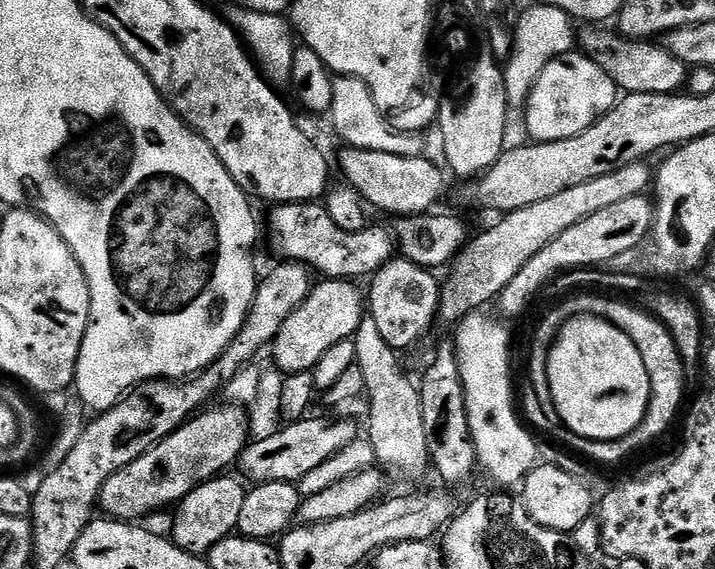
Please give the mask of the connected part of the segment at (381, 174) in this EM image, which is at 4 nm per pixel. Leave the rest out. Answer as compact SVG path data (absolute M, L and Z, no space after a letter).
M344 146L339 149L339 158L340 168L344 171L343 179L360 194L365 205L373 209L376 207L380 212L389 212L392 218L431 213L444 192L445 173L442 168L440 173L439 166L431 164L427 155L399 156L382 154L380 150Z

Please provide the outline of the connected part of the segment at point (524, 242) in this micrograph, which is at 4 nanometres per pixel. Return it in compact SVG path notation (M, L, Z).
M648 162L631 164L614 170L614 174L602 174L602 178L590 178L590 182L582 182L582 186L570 186L570 190L562 190L562 194L554 194L554 198L546 198L542 202L534 202L534 206L522 206L522 210L501 215L497 219L500 221L493 228L478 233L476 237L473 235L451 265L452 273L449 274L448 281L446 279L443 281L440 289L439 323L456 326L472 312L487 309L487 304L491 300L493 303L499 297L500 291L510 286L510 278L514 278L514 274L518 274L518 270L522 270L522 266L526 266L526 262L534 258L534 254L538 254L542 246L550 246L550 242L554 242L558 234L570 230L570 226L578 226L578 222L590 218L590 214L606 210L606 206L615 206L617 202L626 202L626 198L645 195L654 184L654 168L650 165Z

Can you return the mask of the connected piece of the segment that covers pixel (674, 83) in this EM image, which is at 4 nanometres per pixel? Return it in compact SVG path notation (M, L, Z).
M588 26L578 36L578 44L587 55L593 57L617 89L624 94L676 94L687 85L689 65L683 64L667 46L660 42L630 40L619 31L607 32L604 26Z

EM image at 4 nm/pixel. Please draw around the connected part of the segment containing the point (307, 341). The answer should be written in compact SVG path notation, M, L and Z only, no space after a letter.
M321 279L306 302L302 302L302 306L298 306L298 310L294 310L286 322L282 322L282 330L278 330L276 339L270 345L270 353L281 368L281 373L311 372L330 346L355 337L366 315L366 300L361 289L359 292L354 285L352 280Z

